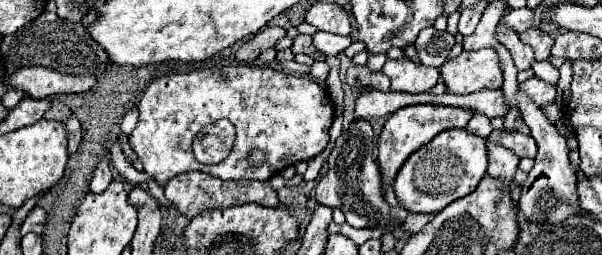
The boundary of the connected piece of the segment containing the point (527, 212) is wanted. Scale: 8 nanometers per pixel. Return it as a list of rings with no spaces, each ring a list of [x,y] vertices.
[[[520,90],[516,92],[516,106],[522,112],[522,118],[526,126],[530,128],[532,138],[538,144],[538,154],[536,154],[536,164],[528,174],[528,180],[522,186],[522,194],[518,200],[520,214],[522,218],[530,222],[562,222],[568,216],[578,214],[578,204],[576,204],[576,170],[570,164],[568,158],[568,144],[566,138],[556,130],[556,126],[544,116],[544,112],[532,102],[528,94],[522,94]]]

